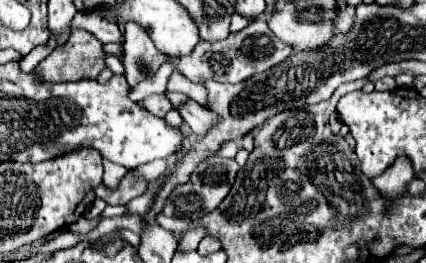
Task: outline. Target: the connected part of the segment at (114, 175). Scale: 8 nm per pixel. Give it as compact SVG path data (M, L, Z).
M104 161L104 183L106 183L106 187L112 187L112 189L118 187L122 175L126 175L126 169L122 165Z

